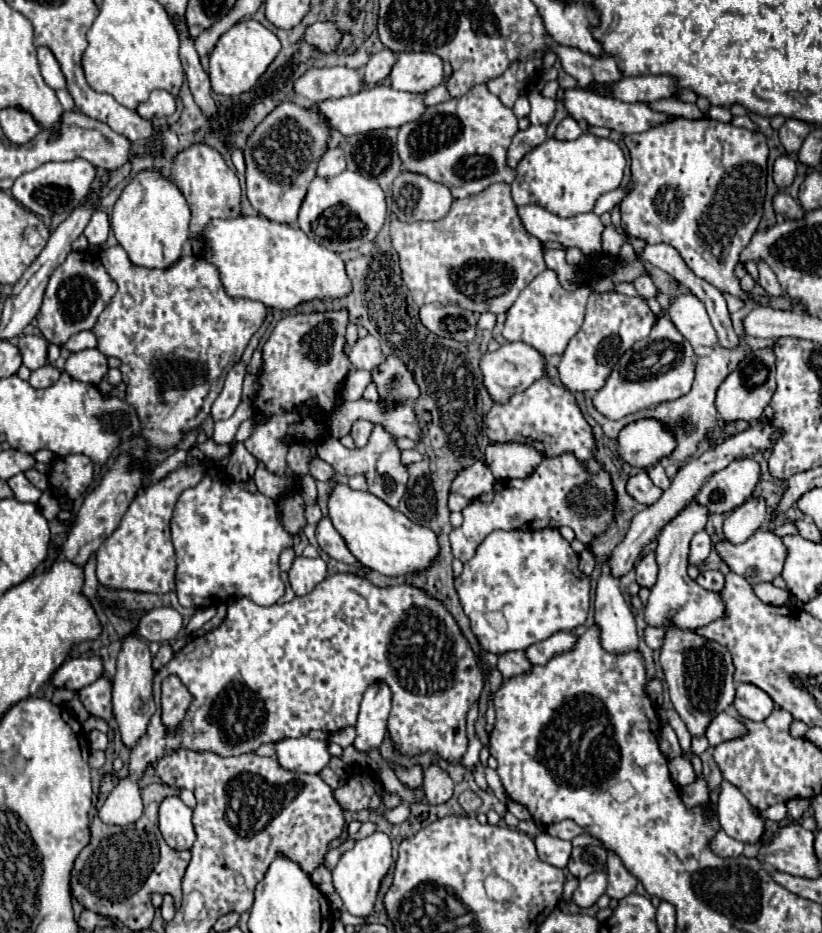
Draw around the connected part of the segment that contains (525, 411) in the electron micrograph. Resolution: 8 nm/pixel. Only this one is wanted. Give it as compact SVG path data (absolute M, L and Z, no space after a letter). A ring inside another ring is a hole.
M544 372L544 376L528 390L512 396L510 402L494 404L486 416L486 434L494 444L518 442L534 446L544 458L572 452L580 464L586 464L596 454L594 432L584 420L576 398L566 388L554 386L548 372Z

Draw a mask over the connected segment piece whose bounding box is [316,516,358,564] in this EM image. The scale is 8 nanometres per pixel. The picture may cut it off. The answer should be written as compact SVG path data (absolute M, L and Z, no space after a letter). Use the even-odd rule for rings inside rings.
M324 516L318 526L316 526L316 538L318 538L318 544L320 548L334 560L340 560L340 562L346 562L346 564L358 564L358 560L350 554L350 550L346 548L342 536L336 532L336 528L332 526L330 518Z

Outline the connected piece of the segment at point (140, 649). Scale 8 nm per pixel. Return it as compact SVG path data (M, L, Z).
M128 634L126 640L122 642L122 650L118 654L118 668L112 684L112 706L114 706L114 716L118 720L118 728L122 734L122 742L126 746L134 746L138 738L146 732L146 724L150 716L156 712L154 700L152 700L152 654L148 646L136 638L134 634Z

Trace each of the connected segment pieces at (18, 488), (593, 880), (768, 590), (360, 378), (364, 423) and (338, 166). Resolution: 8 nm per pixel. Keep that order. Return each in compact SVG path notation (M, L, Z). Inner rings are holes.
M24 474L12 476L8 484L10 484L10 488L12 488L12 492L14 492L14 498L16 498L18 502L32 502L32 504L38 504L42 492L40 492L36 486L32 486L32 484L26 480Z
M594 872L580 880L580 886L574 890L572 900L580 908L590 908L598 902L598 898L604 892L606 892L606 872Z
M770 582L756 584L756 586L754 586L754 592L756 592L756 596L758 596L762 602L772 604L772 606L784 606L786 600L790 598L790 594L788 594L786 590L776 588L776 586L772 586Z
M352 370L342 386L342 400L358 400L362 398L364 388L372 382L372 374L368 370Z
M358 420L358 422L354 422L350 436L354 438L354 442L356 442L358 448L364 448L364 444L368 444L368 436L372 434L372 428L374 428L374 424L368 422L368 420Z
M328 146L328 150L324 152L324 156L318 162L318 176L332 178L332 176L340 174L342 170L346 170L344 150L340 146Z

